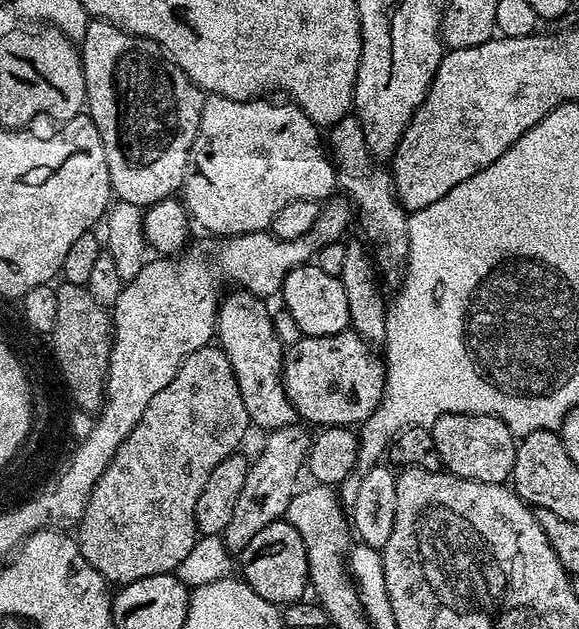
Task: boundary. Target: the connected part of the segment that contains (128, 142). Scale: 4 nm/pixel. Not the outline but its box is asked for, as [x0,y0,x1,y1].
[80,19,206,210]

